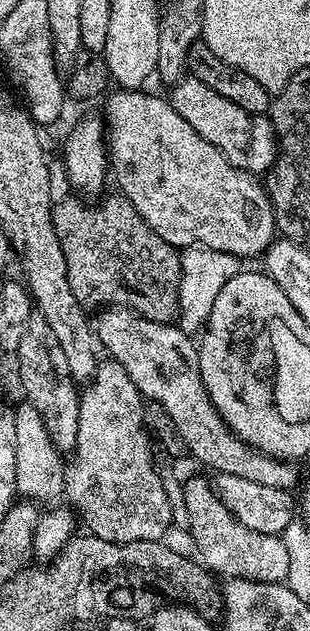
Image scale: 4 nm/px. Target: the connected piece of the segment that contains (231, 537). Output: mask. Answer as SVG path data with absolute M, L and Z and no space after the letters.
M191 477L182 482L182 489L181 500L188 512L189 533L195 540L198 560L212 574L223 579L240 577L261 583L286 582L289 575L289 551L285 551L282 536L262 534L243 526L227 509L210 480L207 482L203 477Z

